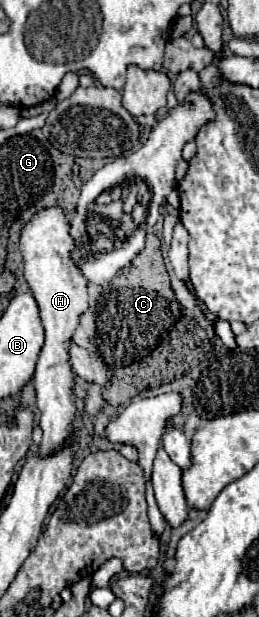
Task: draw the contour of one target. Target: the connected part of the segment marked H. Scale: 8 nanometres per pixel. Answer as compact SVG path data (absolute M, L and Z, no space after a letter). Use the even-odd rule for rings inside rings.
M60 206L44 208L24 224L18 238L18 250L24 260L24 280L30 286L30 292L40 308L42 326L46 330L46 344L36 364L34 390L40 410L40 428L44 432L40 456L48 456L52 452L58 452L70 440L74 418L78 414L74 396L76 374L70 366L70 346L80 316L88 310L88 280L72 258L76 242L70 236L68 212Z

